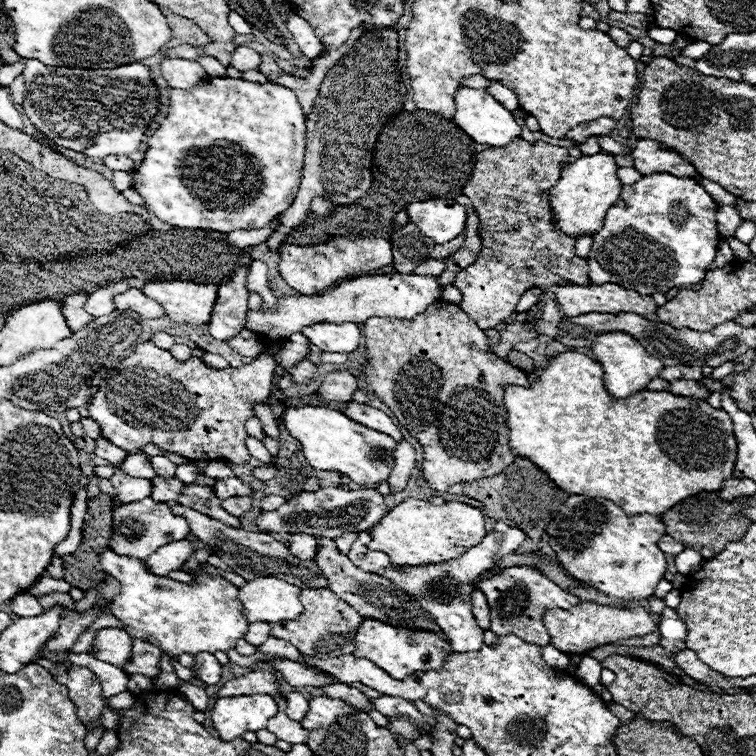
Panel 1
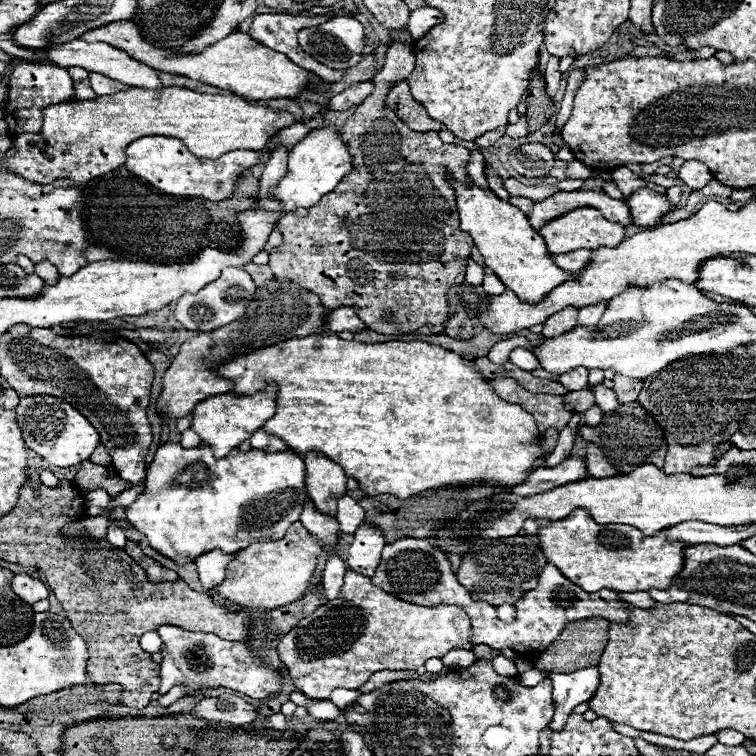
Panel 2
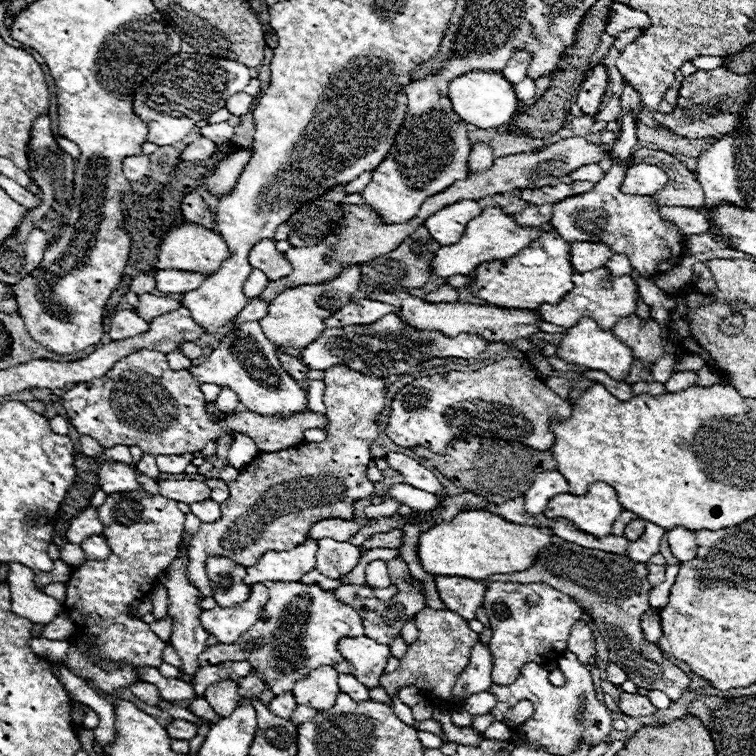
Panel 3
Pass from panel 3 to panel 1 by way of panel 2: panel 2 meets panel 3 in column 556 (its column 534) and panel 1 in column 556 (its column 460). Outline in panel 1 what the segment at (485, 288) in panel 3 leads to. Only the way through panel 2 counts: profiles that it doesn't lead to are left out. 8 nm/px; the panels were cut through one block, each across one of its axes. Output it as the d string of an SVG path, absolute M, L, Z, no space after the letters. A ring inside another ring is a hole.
M610 154L580 156L576 162L562 168L560 180L550 192L550 206L556 220L554 228L566 232L572 238L580 238L584 234L596 234L604 224L606 210L620 198L622 184L616 172L618 166Z

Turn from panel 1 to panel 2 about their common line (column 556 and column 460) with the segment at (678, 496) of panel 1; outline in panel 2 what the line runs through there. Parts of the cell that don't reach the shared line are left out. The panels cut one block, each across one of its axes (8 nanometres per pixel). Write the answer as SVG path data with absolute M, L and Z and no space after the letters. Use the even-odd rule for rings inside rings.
M312 334L236 356L220 366L218 372L226 380L236 382L234 394L254 394L276 382L278 406L264 430L282 438L298 454L314 450L328 456L344 468L346 476L356 478L360 490L368 496L392 494L406 500L424 490L444 486L482 482L490 486L518 486L536 470L534 462L546 454L544 438L526 410L498 398L490 380L474 364L466 364L460 354L422 340L362 344L338 336Z

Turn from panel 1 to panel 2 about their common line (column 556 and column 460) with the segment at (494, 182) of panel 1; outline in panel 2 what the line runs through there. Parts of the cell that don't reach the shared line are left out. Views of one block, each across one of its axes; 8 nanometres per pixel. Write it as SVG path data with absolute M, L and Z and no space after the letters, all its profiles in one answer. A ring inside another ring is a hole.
M392 42L388 46L386 64L372 80L374 92L340 128L340 136L348 146L348 152L352 154L352 172L344 176L334 192L322 196L320 204L310 208L310 214L306 218L298 218L296 214L280 218L276 228L282 234L282 244L270 252L270 268L274 276L288 278L302 288L318 294L322 304L330 310L350 306L358 314L358 318L378 334L410 334L424 324L444 324L448 320L448 292L464 282L466 260L474 246L472 238L458 228L460 220L454 192L446 182L448 174L456 176L456 180L460 182L472 182L464 168L470 150L454 144L444 144L436 132L420 134L410 130L394 114L394 110L384 106L386 94L392 90L394 84L408 78L414 68L414 60L416 58L412 52L412 44ZM384 310L392 312L390 324L386 324L382 318Z

